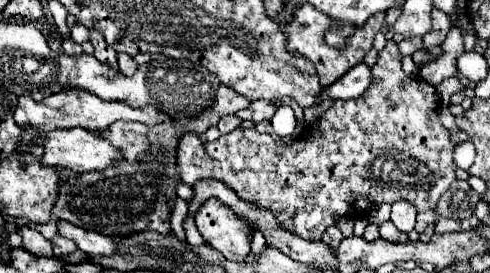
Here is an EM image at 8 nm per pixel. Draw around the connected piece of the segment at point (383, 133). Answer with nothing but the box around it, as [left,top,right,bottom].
[206,41,460,241]

